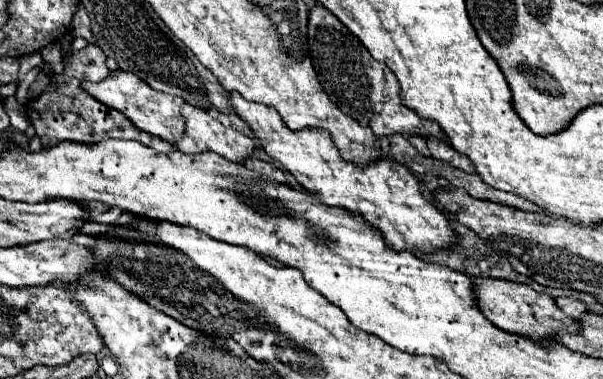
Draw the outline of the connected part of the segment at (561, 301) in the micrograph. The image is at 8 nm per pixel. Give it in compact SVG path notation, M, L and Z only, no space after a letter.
M556 298L556 304L572 318L578 318L584 310L586 310L586 304L580 302L580 300L572 300L572 298Z

